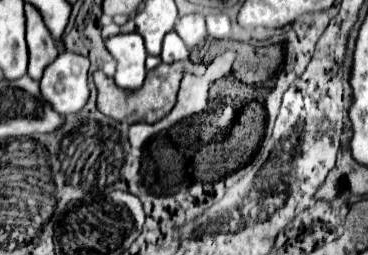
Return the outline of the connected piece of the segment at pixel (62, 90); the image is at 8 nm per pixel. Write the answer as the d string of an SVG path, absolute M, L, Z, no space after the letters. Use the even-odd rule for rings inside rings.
M61 52L55 62L45 68L39 82L41 96L53 106L53 110L61 112L61 116L79 112L89 98L87 74L89 60L85 56Z

